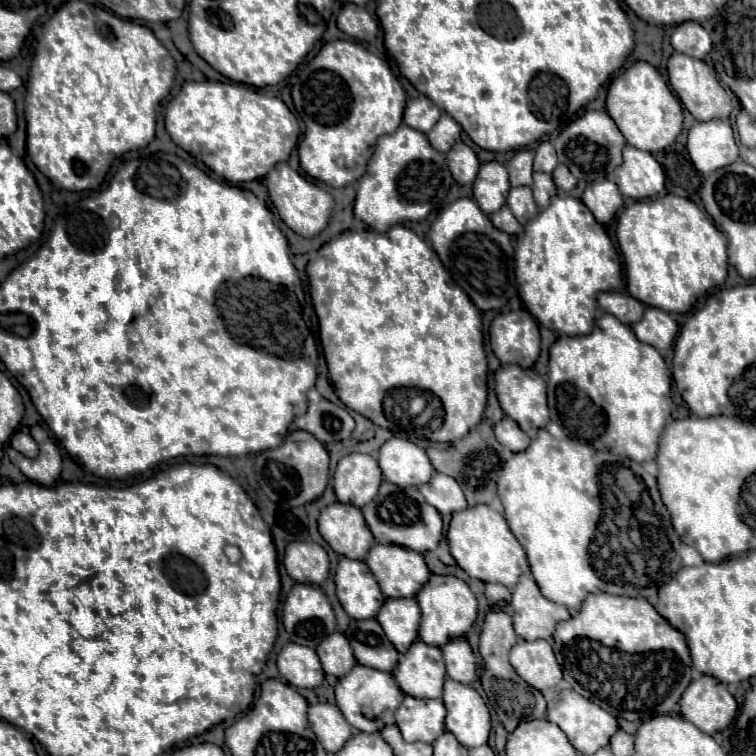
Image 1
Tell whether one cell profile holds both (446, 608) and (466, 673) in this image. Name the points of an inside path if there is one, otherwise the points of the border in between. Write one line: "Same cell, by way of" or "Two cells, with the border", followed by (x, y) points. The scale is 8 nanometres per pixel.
Two cells, with the border (440, 647), (443, 647), (443, 644), (453, 636), (467, 636)

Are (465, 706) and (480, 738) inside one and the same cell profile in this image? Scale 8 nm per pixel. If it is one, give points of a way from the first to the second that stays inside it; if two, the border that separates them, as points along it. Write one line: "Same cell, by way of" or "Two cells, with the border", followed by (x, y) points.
Same cell, by way of (474, 706)

